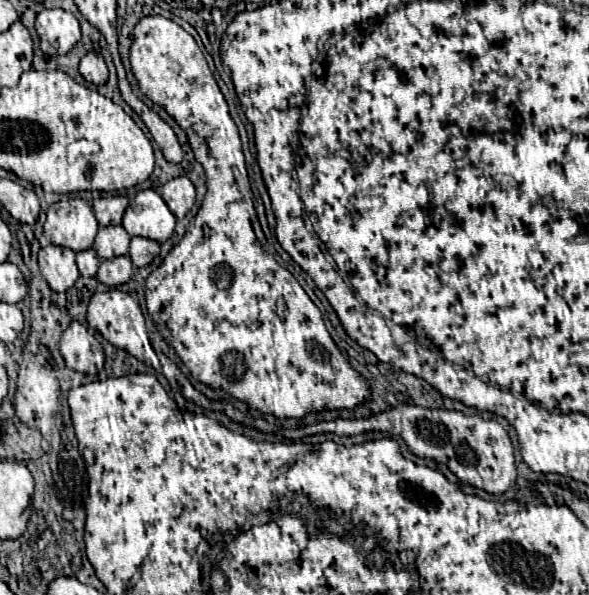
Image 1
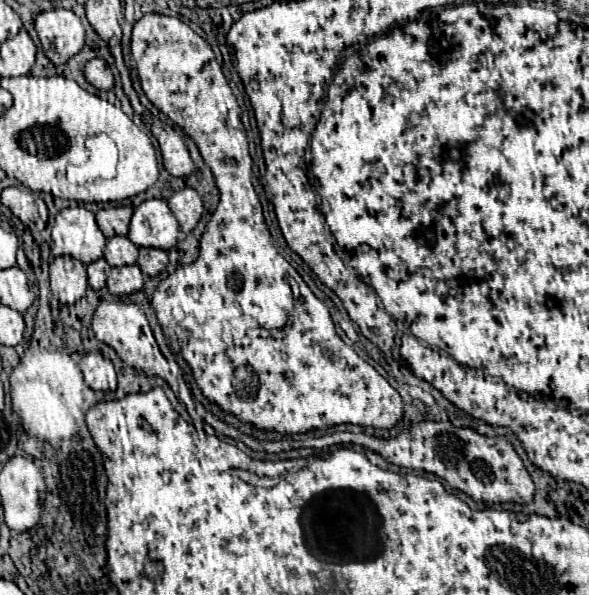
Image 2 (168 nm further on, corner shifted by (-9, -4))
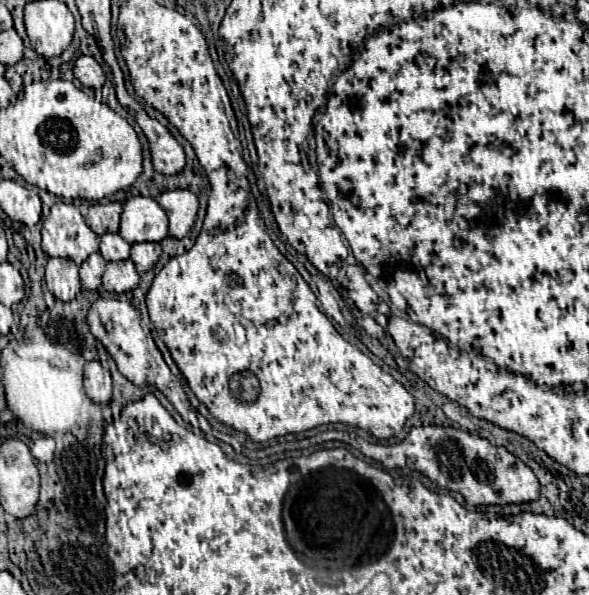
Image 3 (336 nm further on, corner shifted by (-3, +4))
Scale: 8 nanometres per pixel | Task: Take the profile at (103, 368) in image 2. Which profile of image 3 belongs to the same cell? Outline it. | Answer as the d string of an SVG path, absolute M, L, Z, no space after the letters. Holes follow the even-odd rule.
M96 360L86 362L86 366L84 366L84 390L98 404L112 400L110 372L106 368L102 368L102 364Z

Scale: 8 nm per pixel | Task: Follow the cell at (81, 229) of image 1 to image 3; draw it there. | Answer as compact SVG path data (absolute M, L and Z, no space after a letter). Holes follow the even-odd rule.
M58 202L50 208L50 216L46 218L46 222L42 226L42 250L48 256L72 258L74 262L82 264L90 254L98 252L98 242L100 242L100 238L90 230L84 216L80 214L80 210L74 204Z

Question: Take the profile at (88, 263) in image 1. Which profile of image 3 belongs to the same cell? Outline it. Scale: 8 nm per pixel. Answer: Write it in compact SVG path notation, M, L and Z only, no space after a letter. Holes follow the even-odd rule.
M98 252L92 254L90 258L86 258L82 262L82 266L80 266L80 282L82 282L82 288L96 290L102 284L104 266L106 266L106 260Z

